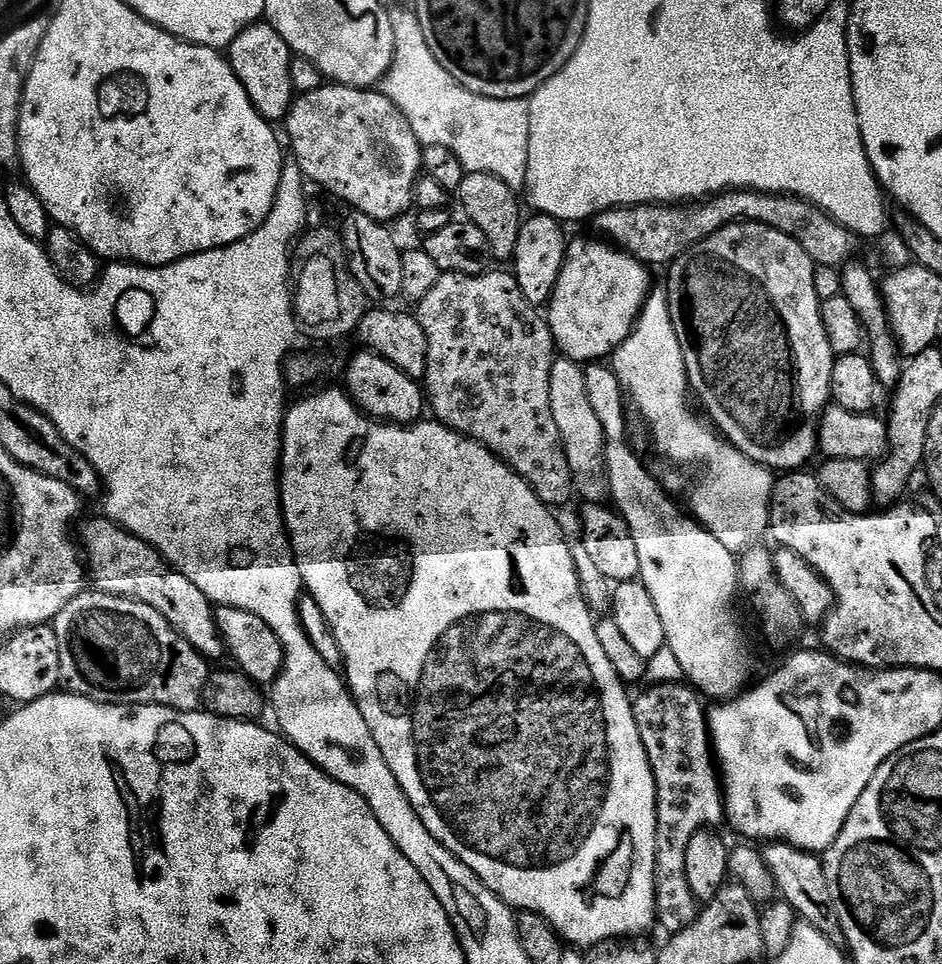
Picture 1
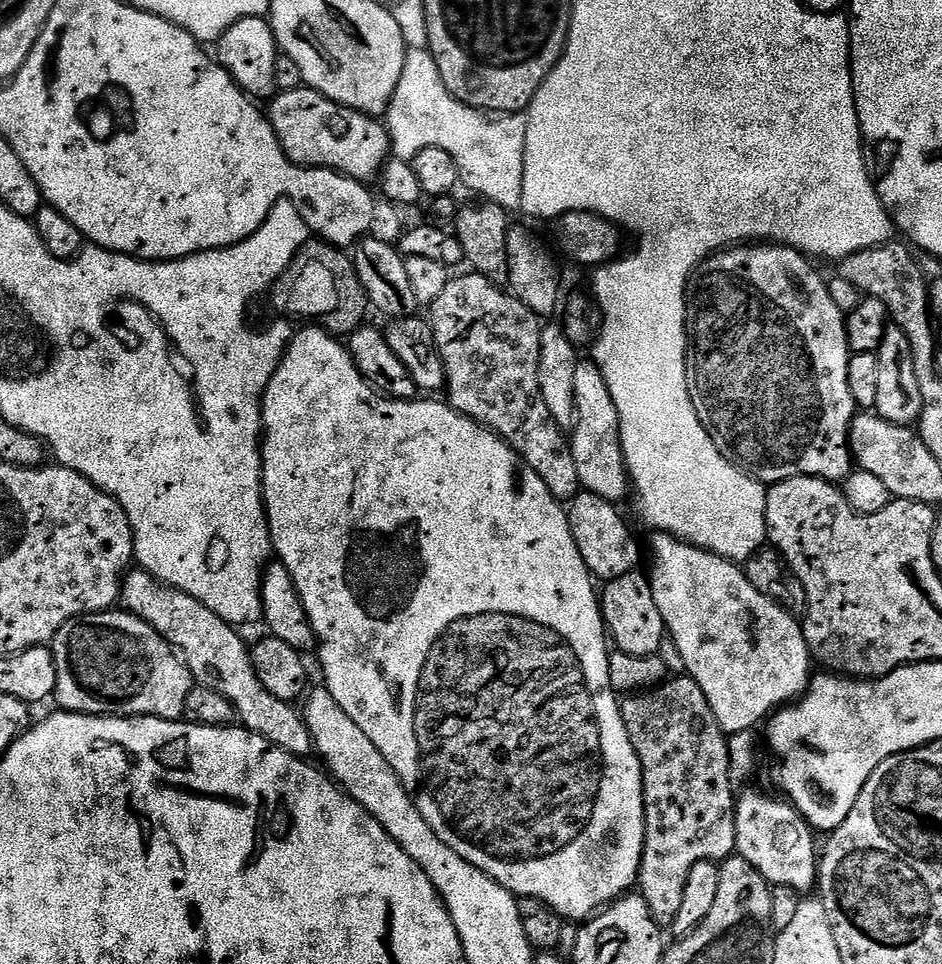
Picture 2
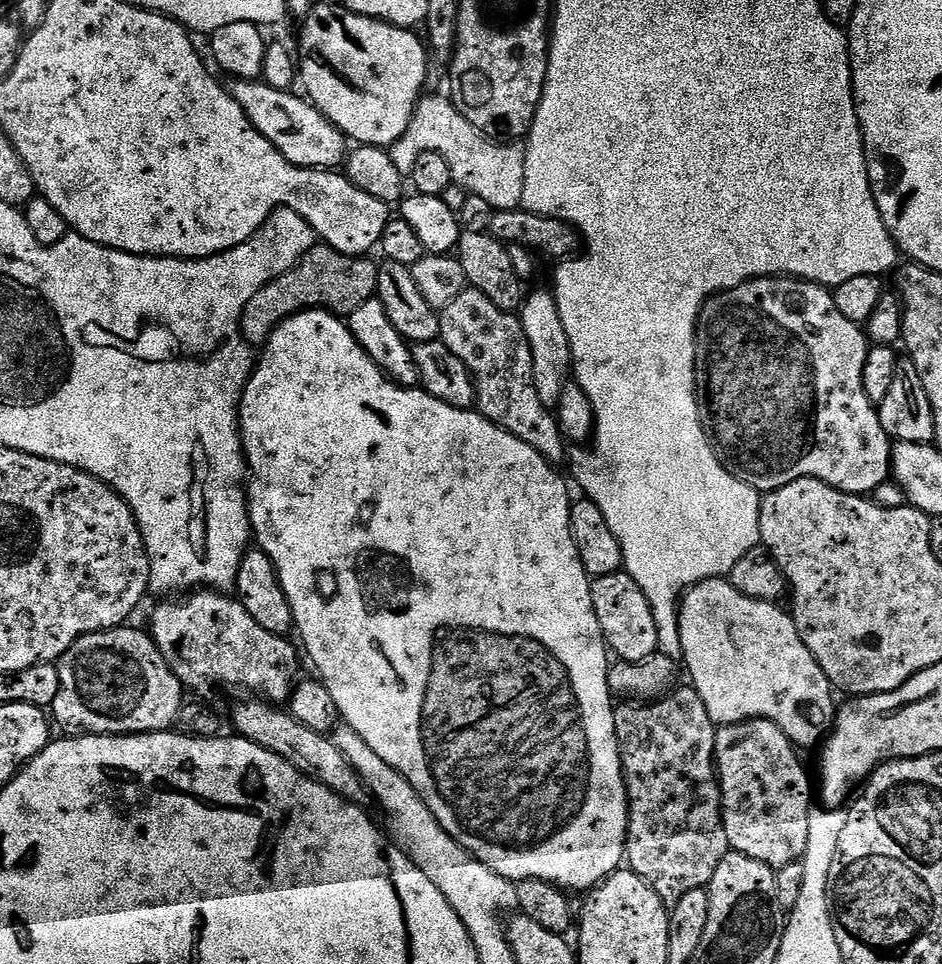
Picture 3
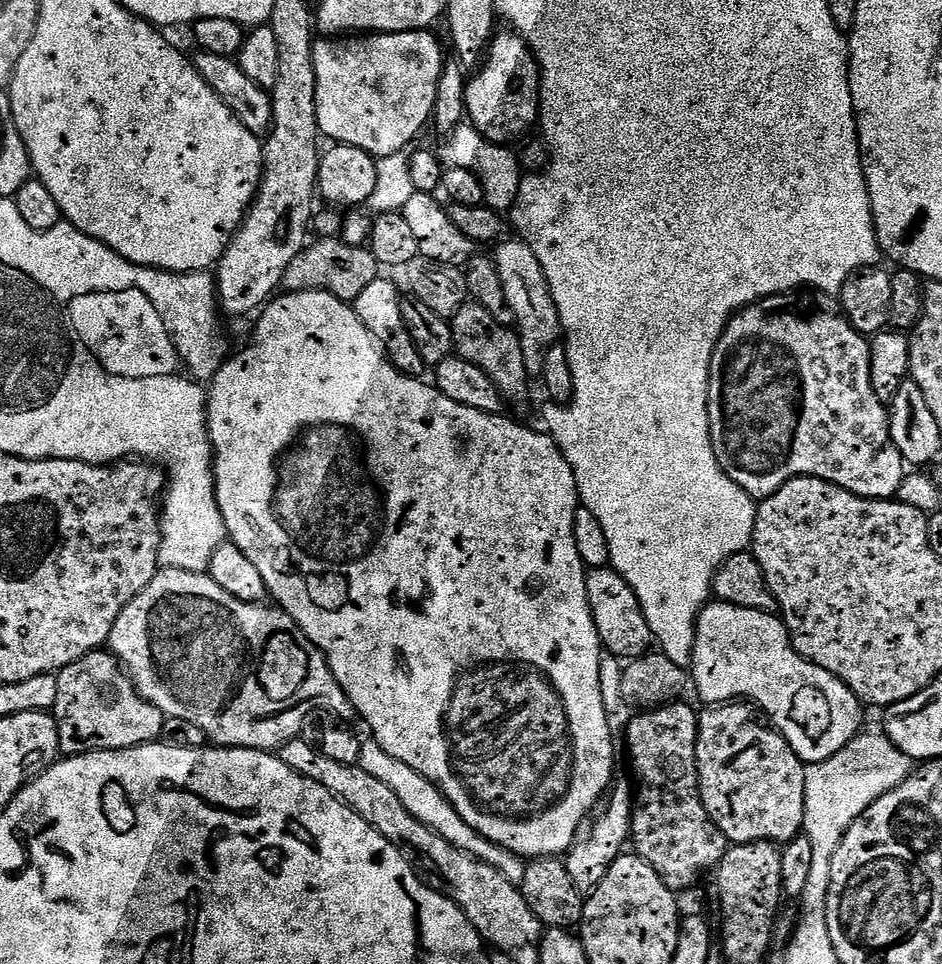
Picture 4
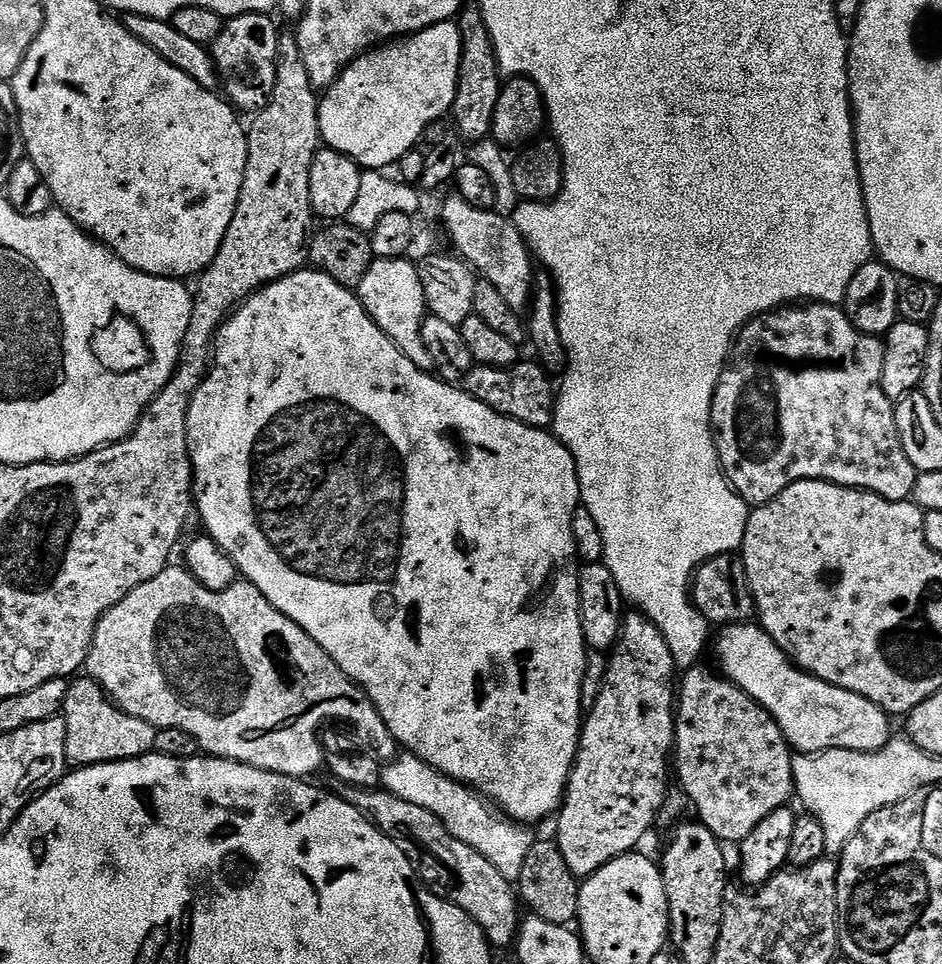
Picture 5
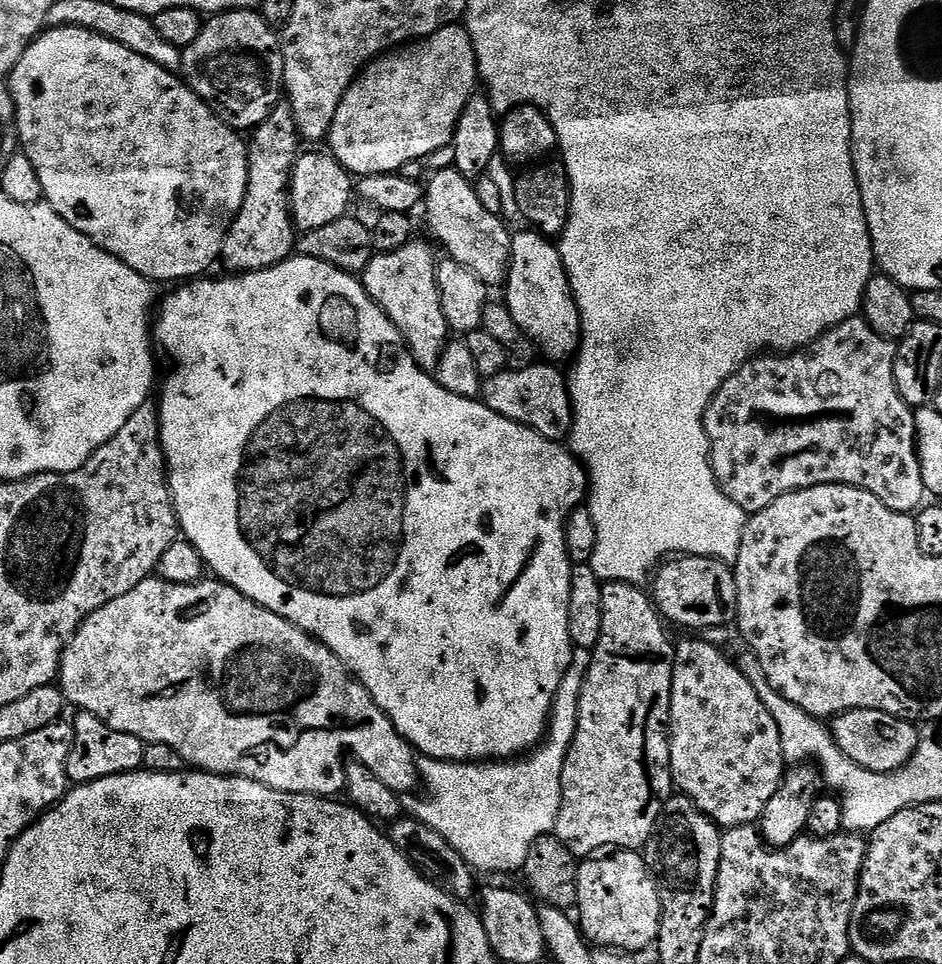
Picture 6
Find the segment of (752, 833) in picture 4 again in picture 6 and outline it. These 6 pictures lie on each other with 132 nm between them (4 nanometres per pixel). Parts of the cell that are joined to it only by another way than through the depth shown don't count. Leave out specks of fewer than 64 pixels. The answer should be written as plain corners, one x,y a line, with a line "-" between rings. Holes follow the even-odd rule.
706,638
684,640
675,645
672,701
668,719
668,745
673,785
693,800
721,829
755,825
766,810
766,802
774,798
774,790
784,780
786,758
782,754
782,738
778,722
770,718
770,710
758,698
758,690
750,686
739,663
724,653
725,649

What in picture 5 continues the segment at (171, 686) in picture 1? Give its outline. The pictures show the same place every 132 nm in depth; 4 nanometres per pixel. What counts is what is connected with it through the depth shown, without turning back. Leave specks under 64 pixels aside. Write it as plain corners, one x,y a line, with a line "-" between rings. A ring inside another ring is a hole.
91,678
71,681
64,699
66,754
69,765
88,768
91,764
109,764
149,755
154,749
158,729
142,718
134,718
112,703
107,692

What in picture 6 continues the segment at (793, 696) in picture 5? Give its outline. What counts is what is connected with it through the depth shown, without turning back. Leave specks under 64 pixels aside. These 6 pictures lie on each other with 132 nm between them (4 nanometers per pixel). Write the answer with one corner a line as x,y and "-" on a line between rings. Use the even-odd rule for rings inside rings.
851,708
849,712
841,712
831,721
832,737
842,746
842,750
858,766
875,772
893,772
902,767
912,757
918,742
922,739
921,733
916,733
916,728
911,719
894,714
886,714
882,710
866,710
865,708

